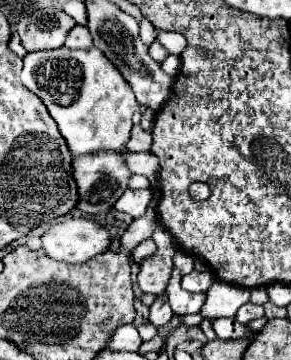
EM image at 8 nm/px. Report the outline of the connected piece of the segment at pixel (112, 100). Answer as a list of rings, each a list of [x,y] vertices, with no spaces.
[[[61,46],[57,50],[31,52],[23,58],[21,82],[43,100],[51,118],[57,122],[59,132],[65,138],[73,158],[93,152],[121,152],[127,146],[133,128],[131,116],[139,108],[139,104],[135,100],[133,90],[129,90],[129,84],[121,76],[121,72],[95,46],[87,50],[71,50]]]

